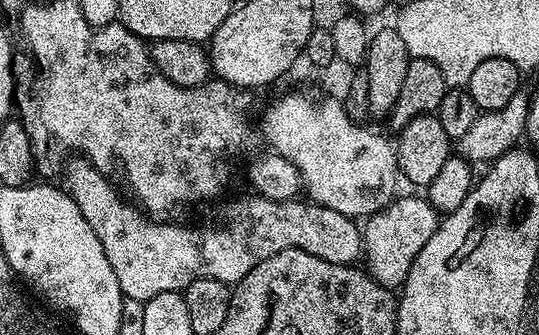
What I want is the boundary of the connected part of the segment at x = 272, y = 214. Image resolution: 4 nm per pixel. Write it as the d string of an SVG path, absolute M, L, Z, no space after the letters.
M84 157L73 159L66 190L82 209L82 217L90 221L90 229L98 233L125 299L147 301L158 293L183 292L190 281L202 277L235 285L254 265L282 249L302 249L334 265L352 265L361 258L362 231L357 220L311 201L300 203L295 198L279 203L252 193L249 199L229 205L228 227L183 227L180 221L153 221L135 202L116 192L97 164Z

